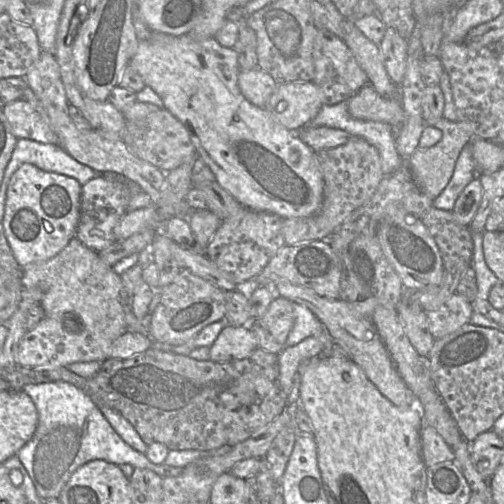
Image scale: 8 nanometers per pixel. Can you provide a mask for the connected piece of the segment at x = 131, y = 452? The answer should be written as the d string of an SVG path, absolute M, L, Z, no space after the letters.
M57 381L29 384L24 386L23 391L30 396L36 406L38 425L32 439L18 451L17 456L33 481L37 495L42 500L59 498L71 475L79 467L93 460L104 460L117 466L129 464L134 468L149 469L162 478L176 477L184 468L153 464L145 454L136 451L123 441L93 401L83 391L70 383Z

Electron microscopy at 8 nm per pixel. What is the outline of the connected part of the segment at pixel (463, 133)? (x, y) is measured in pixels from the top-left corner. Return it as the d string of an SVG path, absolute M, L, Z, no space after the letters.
M444 117L430 125L442 131L442 139L432 147L417 148L406 161L421 191L434 201L451 179L459 154L474 139L474 133L467 123L451 122Z

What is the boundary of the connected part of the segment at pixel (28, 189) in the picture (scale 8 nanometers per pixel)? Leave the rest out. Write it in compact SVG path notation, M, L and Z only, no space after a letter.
M22 164L12 175L2 219L5 236L21 267L57 255L72 238L80 218L82 186L73 177L47 172L33 164Z

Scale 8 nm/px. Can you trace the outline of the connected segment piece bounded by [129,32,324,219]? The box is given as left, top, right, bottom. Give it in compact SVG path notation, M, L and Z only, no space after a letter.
M152 32L149 38L138 42L137 51L130 60L129 65L141 76L145 85L159 95L163 101L164 108L186 126L196 149L197 157L201 158L211 169L218 184L243 207L254 211L273 213L282 219L309 217L321 208L324 181L316 152L301 141L297 131L288 130L275 120L266 109L253 105L243 96L238 86L238 75L240 72L238 57L233 48L221 46L214 37L196 40L189 34L173 36L161 32Z

